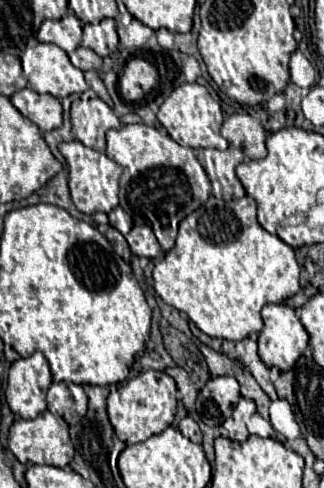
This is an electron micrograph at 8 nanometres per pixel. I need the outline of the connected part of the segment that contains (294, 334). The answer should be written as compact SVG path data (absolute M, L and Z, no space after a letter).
M266 304L262 308L264 328L260 330L260 358L280 370L292 368L308 346L308 332L288 304Z

